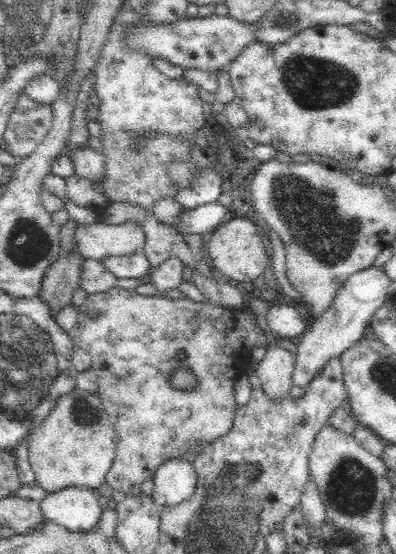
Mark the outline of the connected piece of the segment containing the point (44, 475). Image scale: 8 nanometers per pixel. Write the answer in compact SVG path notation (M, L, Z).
M74 388L72 392L60 396L48 416L34 427L27 439L29 463L35 472L35 482L47 493L60 492L66 486L97 489L106 482L106 474L115 457L116 440L109 416L103 410L102 401L97 394Z

